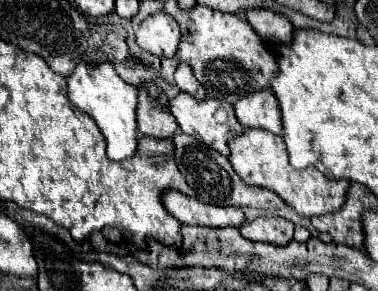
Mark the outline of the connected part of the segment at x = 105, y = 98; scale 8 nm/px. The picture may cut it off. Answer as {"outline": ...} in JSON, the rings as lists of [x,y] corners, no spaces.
{"outline":[[[79,63],[73,75],[67,79],[69,83],[69,101],[73,107],[89,113],[99,131],[103,133],[107,141],[107,155],[115,161],[127,159],[137,153],[137,139],[141,137],[141,131],[137,131],[137,89],[115,73],[115,69],[109,63],[99,65],[85,65]]]}

